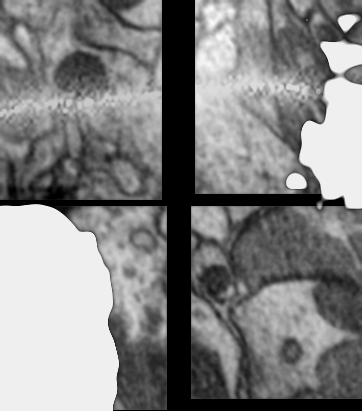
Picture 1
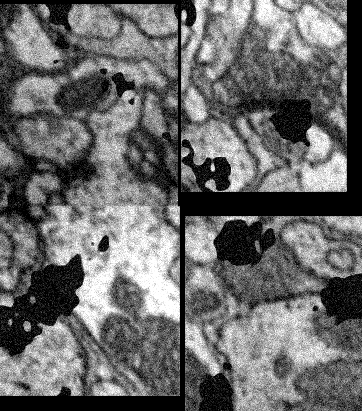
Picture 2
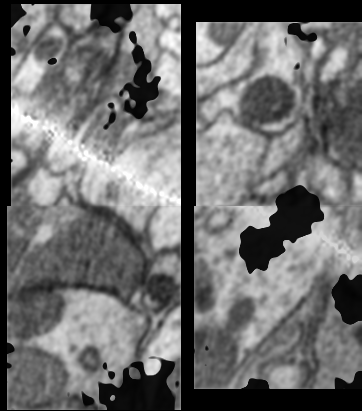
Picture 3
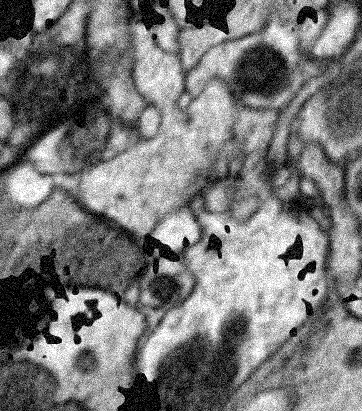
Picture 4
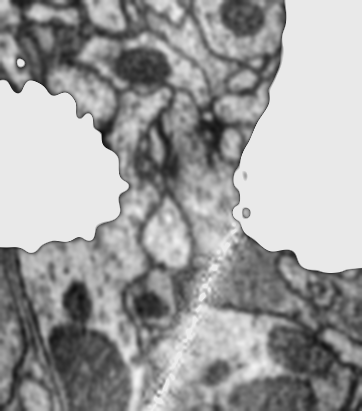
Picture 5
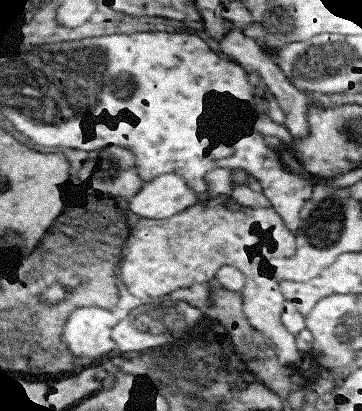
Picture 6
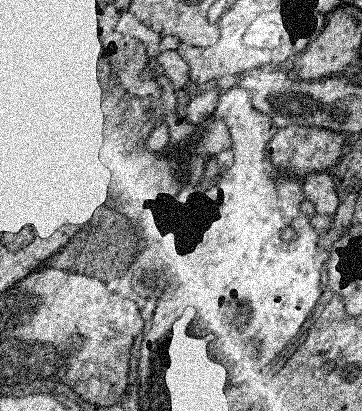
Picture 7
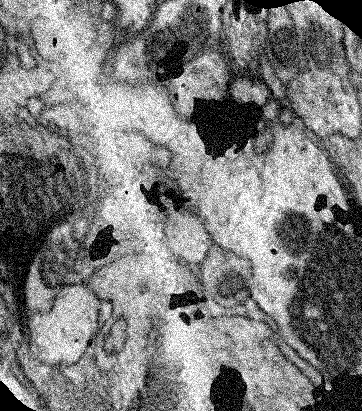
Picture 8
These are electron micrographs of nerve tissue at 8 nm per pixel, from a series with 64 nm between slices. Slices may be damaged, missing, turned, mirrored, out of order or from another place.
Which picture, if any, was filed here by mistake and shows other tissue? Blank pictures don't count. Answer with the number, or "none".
none

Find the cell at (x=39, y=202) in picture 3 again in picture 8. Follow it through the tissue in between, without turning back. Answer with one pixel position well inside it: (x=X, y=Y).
(x=62, y=337)

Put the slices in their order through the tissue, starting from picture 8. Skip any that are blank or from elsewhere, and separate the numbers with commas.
8, 7, 2, 5, 6, 4, 1, 3

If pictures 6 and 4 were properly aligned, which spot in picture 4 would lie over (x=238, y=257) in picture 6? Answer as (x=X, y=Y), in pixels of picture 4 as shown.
(x=169, y=130)

